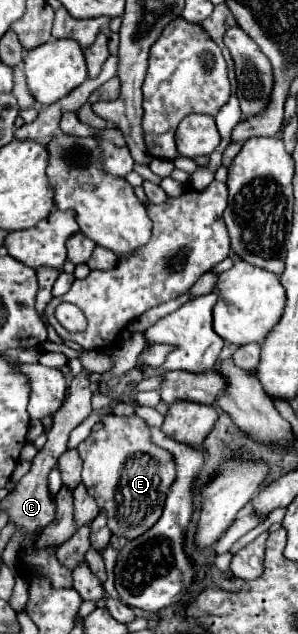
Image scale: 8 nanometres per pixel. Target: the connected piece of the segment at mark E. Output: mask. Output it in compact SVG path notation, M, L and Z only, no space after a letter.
M109 414L101 420L101 424L103 428L91 432L91 436L77 448L83 460L81 478L99 508L107 512L111 532L135 538L159 520L167 492L175 480L175 462L167 450L151 442L149 426L137 414Z

